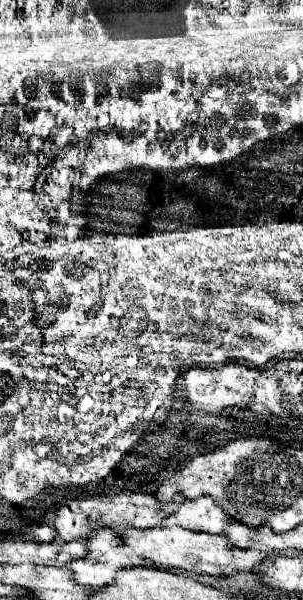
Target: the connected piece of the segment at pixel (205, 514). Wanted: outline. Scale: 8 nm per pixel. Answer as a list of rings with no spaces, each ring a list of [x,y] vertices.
[[[201,496],[195,500],[185,500],[177,512],[163,520],[161,526],[175,524],[193,532],[221,534],[223,528],[227,528],[231,522],[233,518],[227,516],[215,502],[211,502],[211,496]]]

